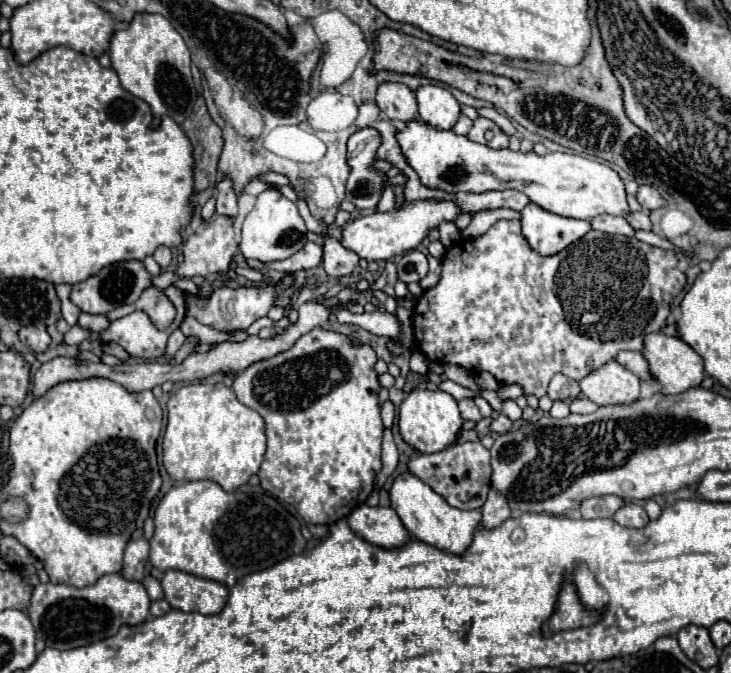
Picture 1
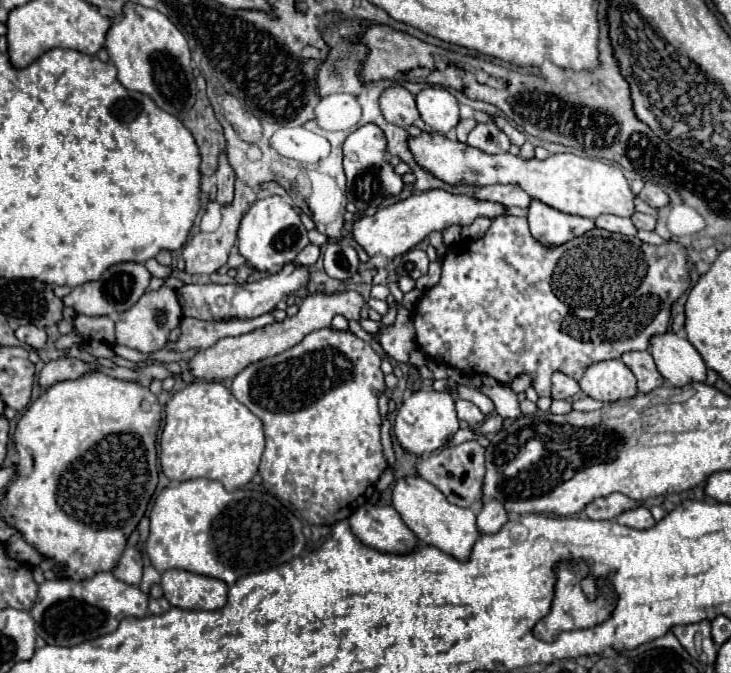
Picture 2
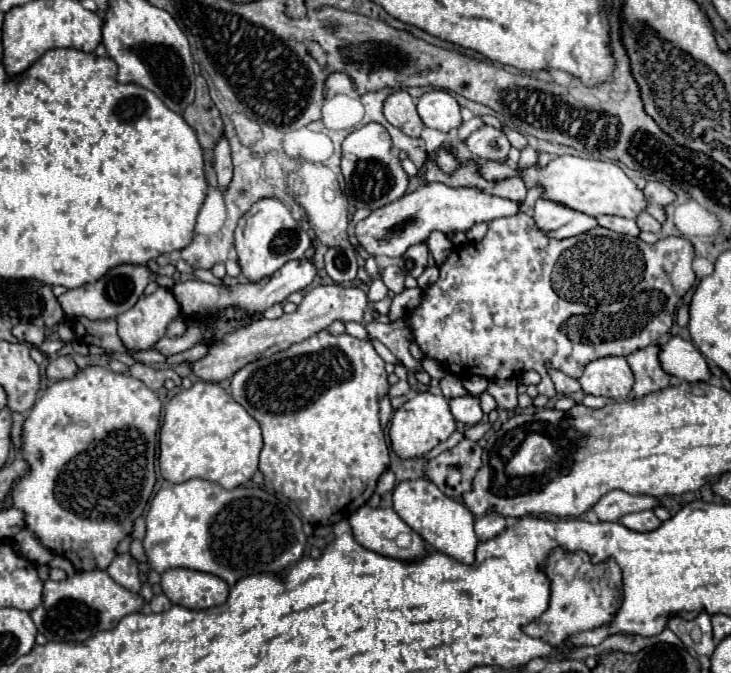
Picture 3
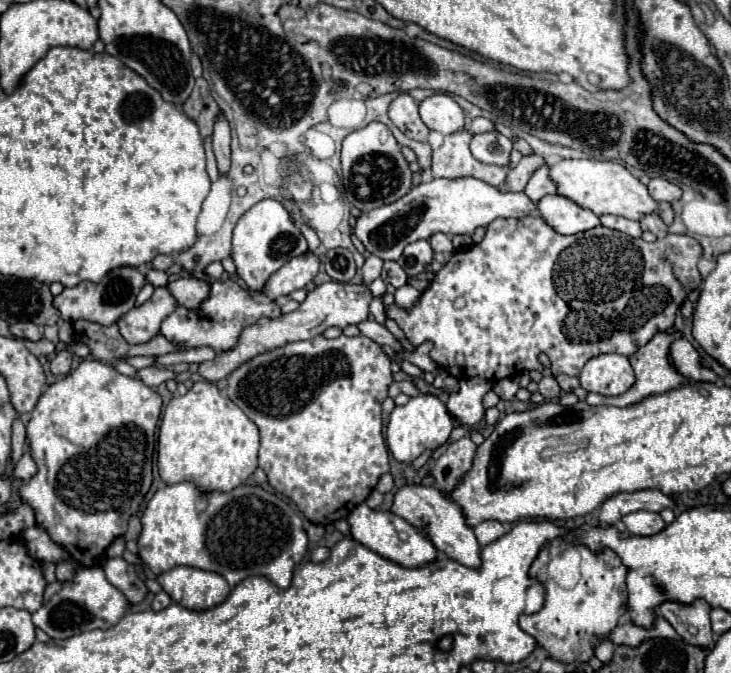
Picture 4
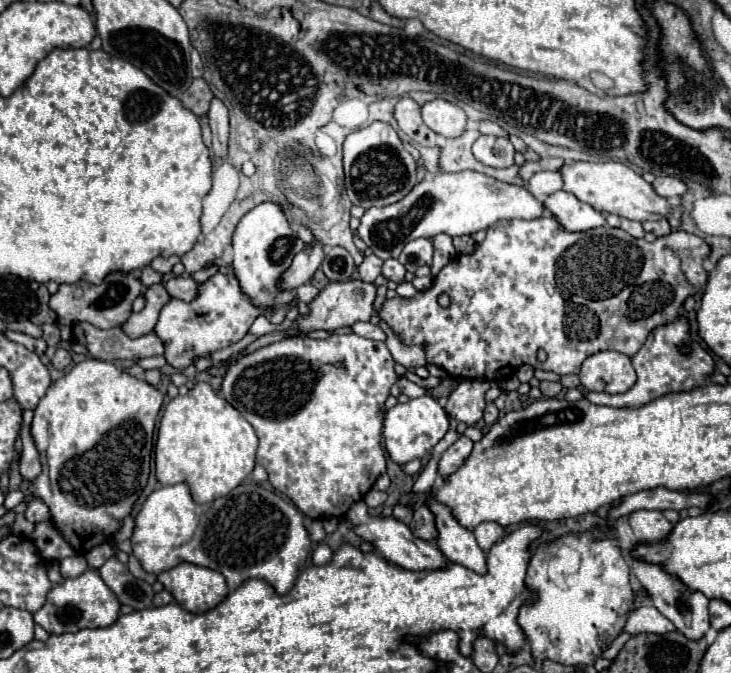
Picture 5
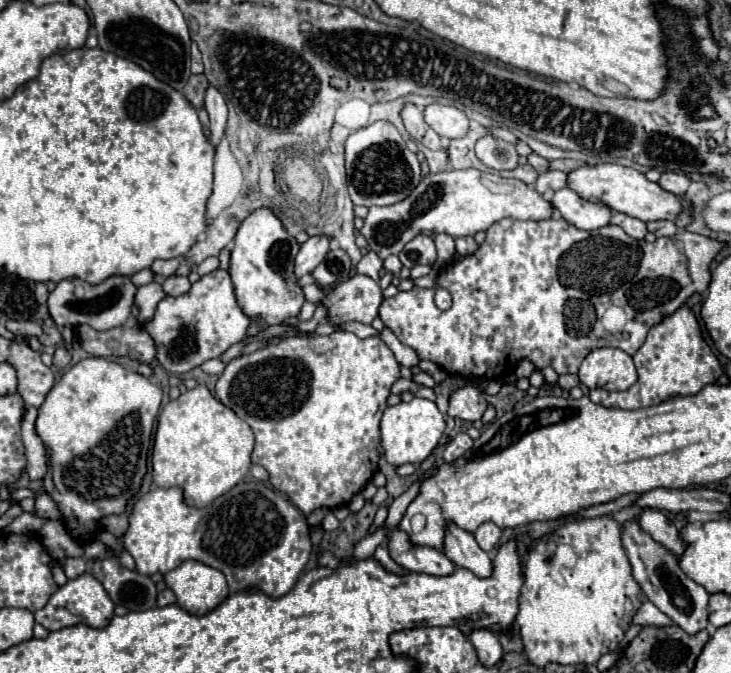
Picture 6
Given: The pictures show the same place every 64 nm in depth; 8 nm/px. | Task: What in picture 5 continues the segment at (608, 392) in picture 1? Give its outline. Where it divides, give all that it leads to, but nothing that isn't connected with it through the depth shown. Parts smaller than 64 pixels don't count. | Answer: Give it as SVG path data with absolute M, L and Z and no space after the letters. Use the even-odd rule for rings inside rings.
M612 350L588 356L578 376L584 388L608 394L626 392L636 382L636 372L632 368L630 358L622 352L612 352Z

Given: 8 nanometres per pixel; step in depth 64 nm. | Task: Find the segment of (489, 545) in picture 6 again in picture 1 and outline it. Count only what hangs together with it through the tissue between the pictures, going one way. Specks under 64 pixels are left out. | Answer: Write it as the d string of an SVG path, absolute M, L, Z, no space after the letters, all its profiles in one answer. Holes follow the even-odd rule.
M490 490L488 500L482 506L482 526L492 530L492 528L498 528L508 518L510 518L510 508L508 508L506 498L502 494Z

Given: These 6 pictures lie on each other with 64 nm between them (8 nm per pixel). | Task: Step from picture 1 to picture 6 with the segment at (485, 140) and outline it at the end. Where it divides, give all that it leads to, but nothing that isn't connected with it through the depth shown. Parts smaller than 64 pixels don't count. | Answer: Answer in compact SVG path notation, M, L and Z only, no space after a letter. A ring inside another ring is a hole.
M484 136L478 140L476 156L492 170L514 170L518 166L516 148L494 136Z

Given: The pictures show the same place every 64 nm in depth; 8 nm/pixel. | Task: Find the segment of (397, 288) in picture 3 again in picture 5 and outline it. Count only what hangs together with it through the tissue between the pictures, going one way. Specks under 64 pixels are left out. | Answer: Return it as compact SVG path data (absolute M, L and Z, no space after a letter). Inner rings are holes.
M388 258L388 260L384 262L382 274L384 274L386 280L394 280L394 282L400 284L400 282L404 282L404 274L406 274L406 270L404 270L404 266L402 266L396 258Z

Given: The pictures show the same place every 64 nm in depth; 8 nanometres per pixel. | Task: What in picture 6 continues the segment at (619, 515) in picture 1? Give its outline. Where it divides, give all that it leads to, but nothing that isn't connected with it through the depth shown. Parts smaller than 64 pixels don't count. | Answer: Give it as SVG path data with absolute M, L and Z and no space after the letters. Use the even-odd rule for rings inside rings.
M644 510L638 518L642 530L646 530L656 542L664 544L670 552L684 552L684 540L680 540L680 530L658 510Z

